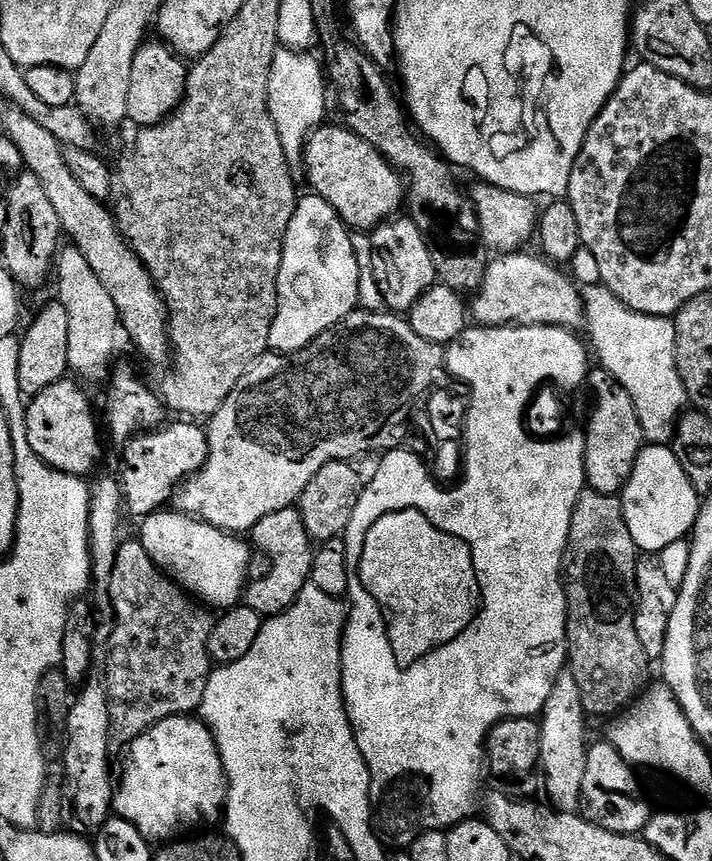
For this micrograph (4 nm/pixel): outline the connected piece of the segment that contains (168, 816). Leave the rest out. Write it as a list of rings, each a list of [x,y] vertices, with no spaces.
[[[189,714],[186,716],[171,716],[170,718],[166,718],[162,722],[158,722],[153,728],[150,730],[146,730],[146,734],[142,734],[137,740],[133,742],[133,744],[127,745],[126,752],[128,752],[128,757],[124,760],[124,777],[119,777],[118,780],[118,787],[115,789],[114,792],[114,812],[117,817],[121,820],[125,820],[126,822],[130,822],[131,824],[136,827],[137,830],[139,830],[142,835],[144,836],[144,839],[149,842],[157,842],[156,840],[160,840],[159,842],[172,842],[175,841],[177,838],[184,838],[187,837],[189,834],[195,833],[197,830],[195,828],[200,828],[204,824],[204,816],[208,820],[216,820],[225,815],[226,809],[228,807],[228,776],[224,772],[224,763],[222,762],[222,758],[220,757],[220,751],[218,750],[218,746],[216,745],[216,740],[212,736],[212,731],[208,729],[208,725],[204,723],[203,719],[197,718],[195,715]]]

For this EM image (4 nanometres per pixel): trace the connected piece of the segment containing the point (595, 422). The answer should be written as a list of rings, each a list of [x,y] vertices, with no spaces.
[[[593,367],[589,371],[586,384],[587,387],[592,387],[592,396],[596,401],[590,404],[590,415],[586,421],[588,437],[584,447],[584,479],[587,487],[593,492],[607,496],[620,496],[634,470],[634,462],[638,458],[640,449],[646,444],[642,426],[638,422],[638,410],[634,410],[634,402],[630,394],[626,394],[623,386],[605,368]]]

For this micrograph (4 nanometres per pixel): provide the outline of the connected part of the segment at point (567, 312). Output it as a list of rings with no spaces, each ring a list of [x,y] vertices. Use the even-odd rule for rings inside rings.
[[[523,251],[500,254],[485,267],[480,291],[470,300],[471,319],[485,328],[545,324],[579,329],[579,324],[581,327],[586,320],[581,289],[547,259],[524,255],[528,254]]]

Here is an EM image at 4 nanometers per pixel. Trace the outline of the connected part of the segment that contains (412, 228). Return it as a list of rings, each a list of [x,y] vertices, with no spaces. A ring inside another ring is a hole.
[[[393,218],[384,221],[374,229],[371,229],[370,237],[373,246],[373,274],[377,279],[378,289],[381,290],[384,299],[384,308],[392,314],[407,314],[412,307],[438,282],[436,271],[434,270],[434,258],[432,257],[432,247],[428,245],[428,237],[415,220],[411,218]]]

